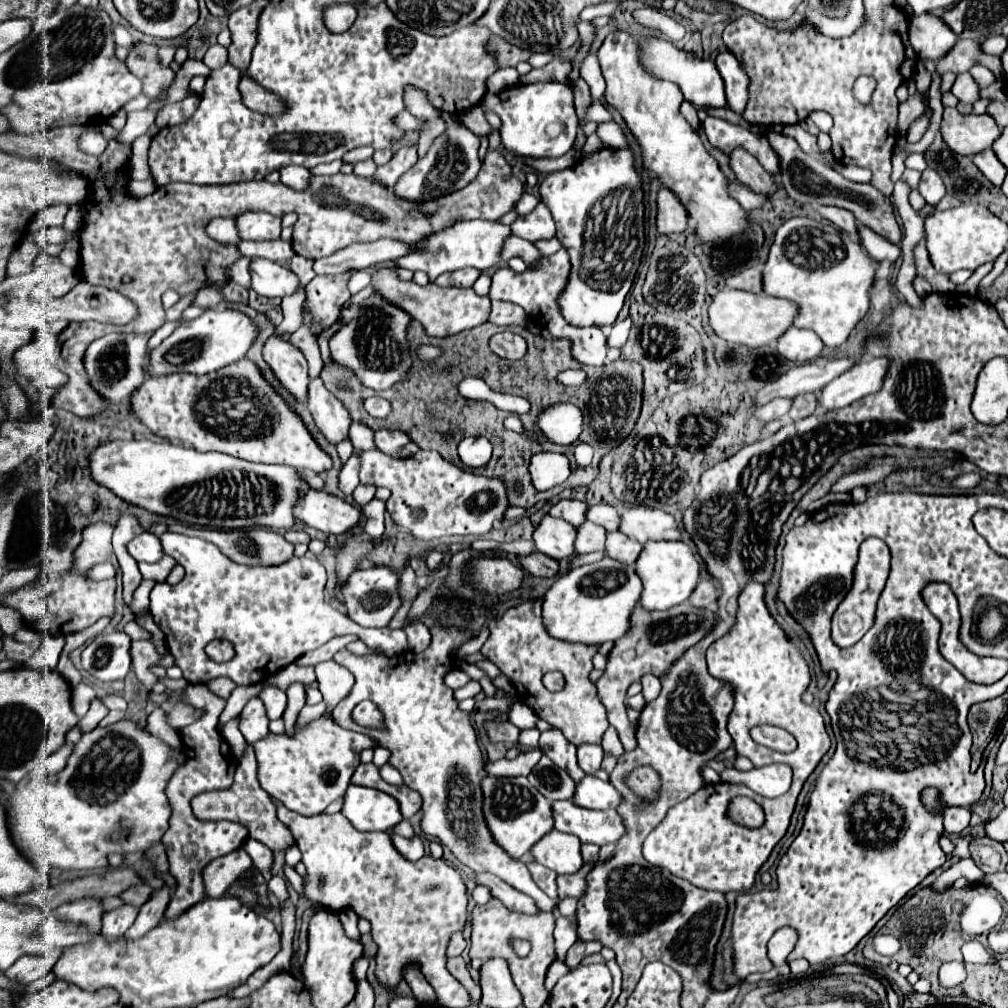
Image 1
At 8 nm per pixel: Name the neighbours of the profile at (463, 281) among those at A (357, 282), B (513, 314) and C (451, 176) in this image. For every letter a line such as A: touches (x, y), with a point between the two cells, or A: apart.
A: apart
B: apart
C: apart

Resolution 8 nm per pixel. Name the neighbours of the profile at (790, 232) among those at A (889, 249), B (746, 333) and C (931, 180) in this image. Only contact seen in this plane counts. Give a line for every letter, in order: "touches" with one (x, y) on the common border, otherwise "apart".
A: touches (865, 251)
B: touches (786, 299)
C: apart

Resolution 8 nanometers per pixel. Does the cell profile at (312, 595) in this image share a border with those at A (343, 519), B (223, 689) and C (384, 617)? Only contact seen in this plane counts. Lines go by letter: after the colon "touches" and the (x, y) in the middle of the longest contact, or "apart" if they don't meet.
A: apart
B: touches (223, 676)
C: touches (358, 623)

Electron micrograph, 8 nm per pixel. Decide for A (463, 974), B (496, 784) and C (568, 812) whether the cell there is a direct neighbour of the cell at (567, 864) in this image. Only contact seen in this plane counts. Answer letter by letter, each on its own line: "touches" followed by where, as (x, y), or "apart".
A: apart
B: touches (540, 839)
C: touches (569, 833)

